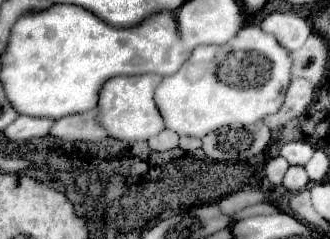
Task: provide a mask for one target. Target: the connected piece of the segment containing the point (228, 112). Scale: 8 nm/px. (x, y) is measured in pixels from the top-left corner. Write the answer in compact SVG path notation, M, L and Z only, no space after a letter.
M247 24L239 30L239 34L221 46L197 46L179 72L165 76L155 90L155 104L165 122L165 128L177 132L179 136L195 136L203 138L205 134L221 128L221 126L247 126L263 120L269 114L275 114L283 104L285 90L289 86L289 68L291 58L289 52L279 46L279 42L265 34L259 26Z

